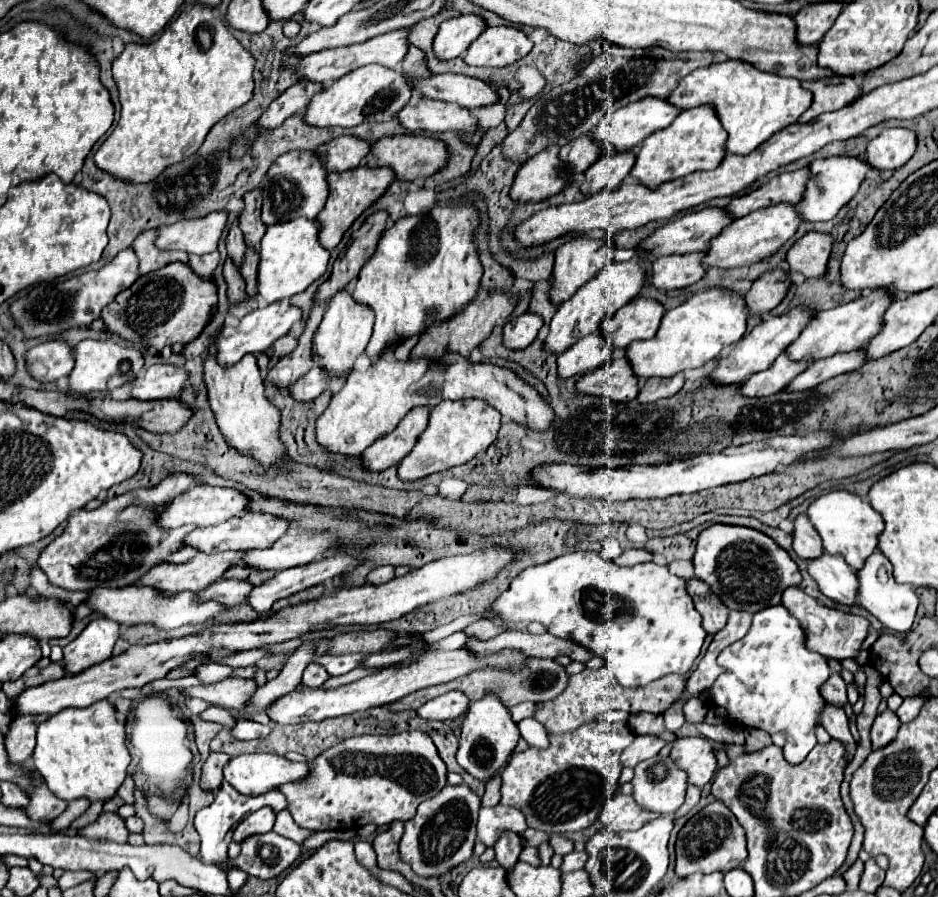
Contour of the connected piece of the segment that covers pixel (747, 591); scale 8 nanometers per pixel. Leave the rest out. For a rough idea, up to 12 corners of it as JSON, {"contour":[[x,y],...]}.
{"contour":[[752,528],[700,534],[694,574],[730,610],[780,604],[796,562]]}

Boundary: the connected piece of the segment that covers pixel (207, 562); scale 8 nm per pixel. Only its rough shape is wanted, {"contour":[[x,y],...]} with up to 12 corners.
{"contour":[[244,552],[196,554],[156,564],[138,584],[200,592]]}

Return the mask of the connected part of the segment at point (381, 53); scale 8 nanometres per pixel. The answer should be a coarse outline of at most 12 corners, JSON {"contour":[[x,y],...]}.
{"contour":[[408,30],[304,56],[294,70],[326,84],[366,64],[398,68]]}

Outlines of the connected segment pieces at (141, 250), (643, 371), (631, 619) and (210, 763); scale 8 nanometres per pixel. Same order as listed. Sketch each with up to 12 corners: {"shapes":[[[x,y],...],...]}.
{"shapes":[[[158,230],[142,232],[132,248],[140,274],[172,262],[188,262],[186,252],[158,250]],[[710,288],[626,350],[638,378],[714,360],[746,334],[740,294]],[[572,552],[492,608],[604,658],[618,684],[686,674],[686,580]],[[210,752],[202,766],[200,788],[216,792],[228,754]]]}

